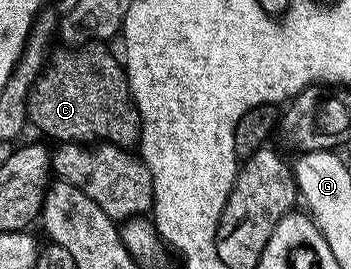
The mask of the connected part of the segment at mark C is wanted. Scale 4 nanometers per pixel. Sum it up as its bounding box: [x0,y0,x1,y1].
[28,45,142,148]

